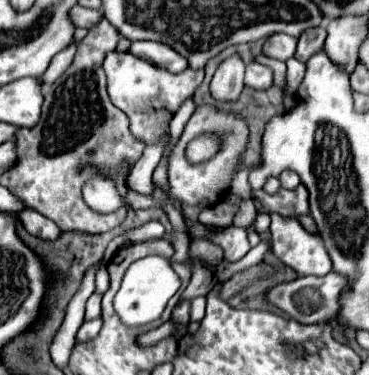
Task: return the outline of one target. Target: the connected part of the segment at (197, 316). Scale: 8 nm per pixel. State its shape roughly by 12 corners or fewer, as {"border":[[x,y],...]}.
{"border":[[206,298],[192,300],[192,322],[200,322],[206,314]]}

